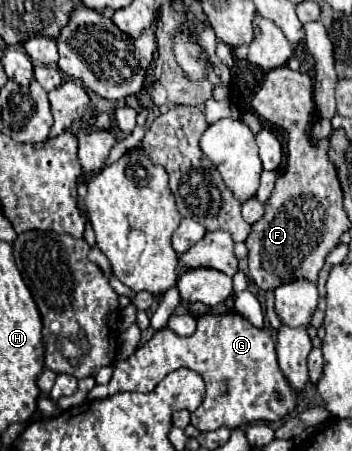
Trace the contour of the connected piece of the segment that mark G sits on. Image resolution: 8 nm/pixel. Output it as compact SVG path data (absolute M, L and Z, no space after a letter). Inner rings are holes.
M228 310L226 314L198 316L196 332L186 338L178 336L170 328L160 328L130 358L116 362L108 386L96 384L88 398L106 398L128 388L136 392L150 392L162 380L162 376L178 368L198 372L206 384L206 396L192 412L192 424L200 432L212 432L220 426L234 430L252 422L278 422L296 408L296 392L288 386L278 368L272 334L266 328L254 328L234 310Z

